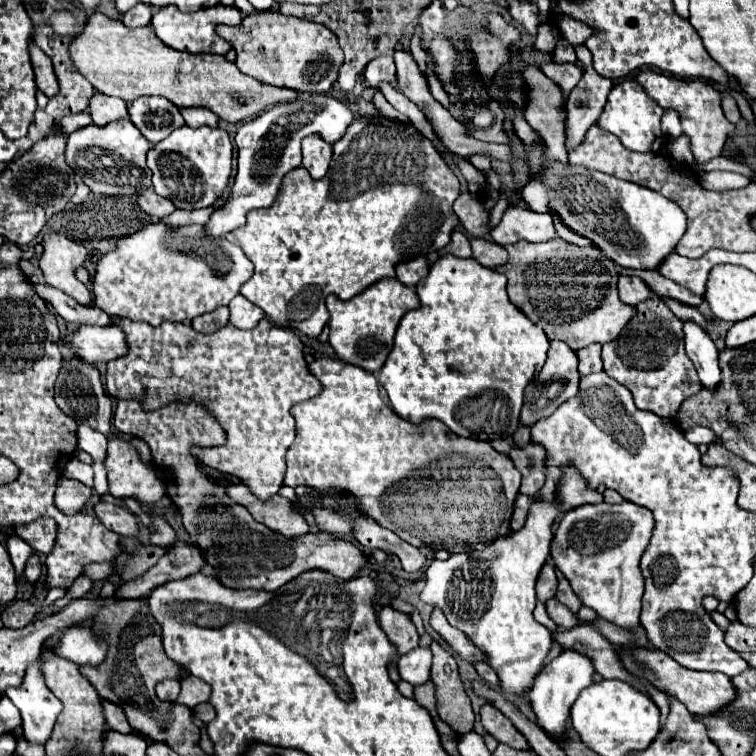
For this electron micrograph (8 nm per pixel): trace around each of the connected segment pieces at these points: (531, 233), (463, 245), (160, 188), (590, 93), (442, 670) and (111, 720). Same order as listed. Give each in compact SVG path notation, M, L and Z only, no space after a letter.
M520 205L508 207L502 215L502 221L490 233L492 241L498 245L516 243L518 239L526 241L548 241L556 237L556 229L552 225L550 215L532 213Z
M454 231L452 237L450 237L450 243L444 249L440 249L440 257L444 257L444 255L454 255L454 257L468 259L472 255L468 237L462 231Z
M180 127L174 129L164 141L152 145L152 149L148 151L148 167L152 171L152 183L154 189L160 197L172 201L176 205L176 209L202 209L202 207L210 207L214 205L230 179L230 169L232 169L232 143L230 137L224 129L210 129L210 127Z
M584 45L574 47L574 51L578 61L584 63L584 75L568 97L568 149L576 147L584 139L588 127L598 121L606 105L606 97L614 87L612 79L606 79L594 71L592 57L588 55L588 49Z
M436 641L432 643L432 683L436 685L436 709L440 719L450 725L458 735L472 731L474 713L470 707L470 699L464 691L464 685L458 675L456 659L450 651L442 649Z
M102 701L104 705L104 715L106 715L106 723L110 729L118 731L118 733L132 733L132 727L128 725L124 711L120 709L120 705L112 705L110 701Z

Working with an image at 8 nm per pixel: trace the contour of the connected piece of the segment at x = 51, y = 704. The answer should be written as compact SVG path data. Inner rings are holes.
M42 657L28 667L22 685L6 689L6 695L22 713L24 737L34 745L44 745L60 715L60 699L44 683Z

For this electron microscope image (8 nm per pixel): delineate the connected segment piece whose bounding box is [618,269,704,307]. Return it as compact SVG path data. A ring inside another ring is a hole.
M620 269L618 271L620 275L636 275L640 277L648 287L650 291L654 291L658 297L668 297L668 299L674 299L678 303L684 303L684 305L692 305L692 307L698 307L704 297L702 295L694 295L694 293L688 293L688 289L684 289L682 285L676 285L674 281L668 281L660 275L654 275L654 273L644 273L644 271L636 271L636 273L630 273L628 269Z

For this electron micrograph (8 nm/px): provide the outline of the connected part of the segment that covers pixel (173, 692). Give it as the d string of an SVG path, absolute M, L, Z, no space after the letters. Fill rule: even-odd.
M164 679L158 683L156 693L164 701L176 701L176 697L180 693L180 681L178 679Z

